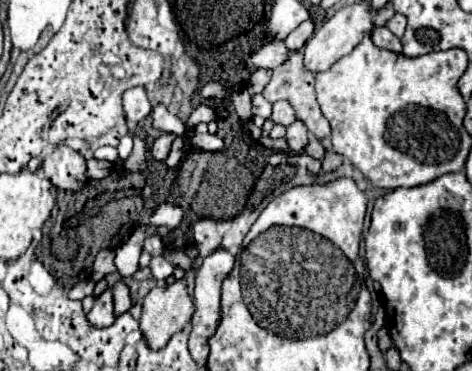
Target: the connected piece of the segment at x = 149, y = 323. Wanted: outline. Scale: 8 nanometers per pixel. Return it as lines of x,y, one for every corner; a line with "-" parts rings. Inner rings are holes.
182,280
166,286
164,290
152,288
142,302
140,330
148,348
160,350
168,340
180,332
192,318
194,304

